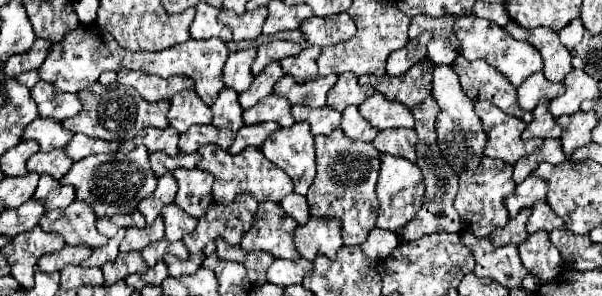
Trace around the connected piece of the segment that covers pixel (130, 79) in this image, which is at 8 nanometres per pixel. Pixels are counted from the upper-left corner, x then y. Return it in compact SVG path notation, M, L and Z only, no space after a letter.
M119 70L117 72L117 82L125 86L137 88L137 92L147 100L171 100L173 94L193 88L193 80L189 76L171 76L171 78L161 78L153 74L145 74L141 70Z

